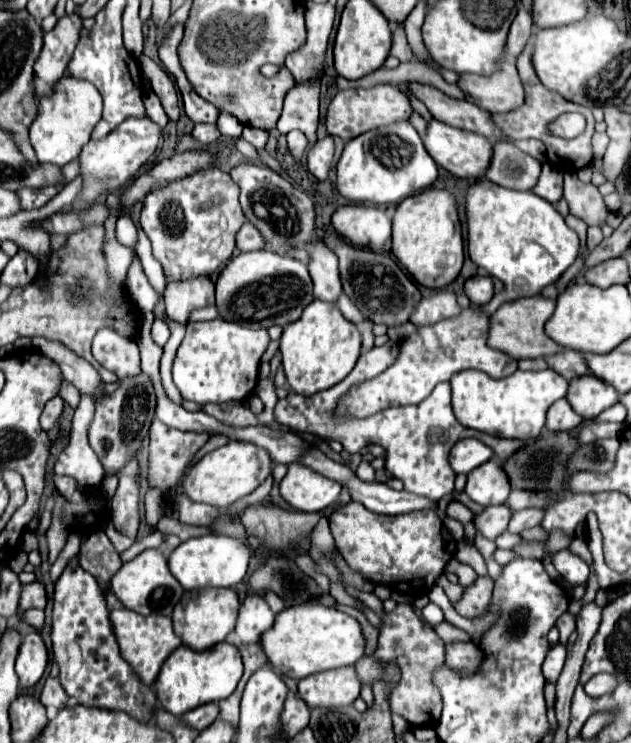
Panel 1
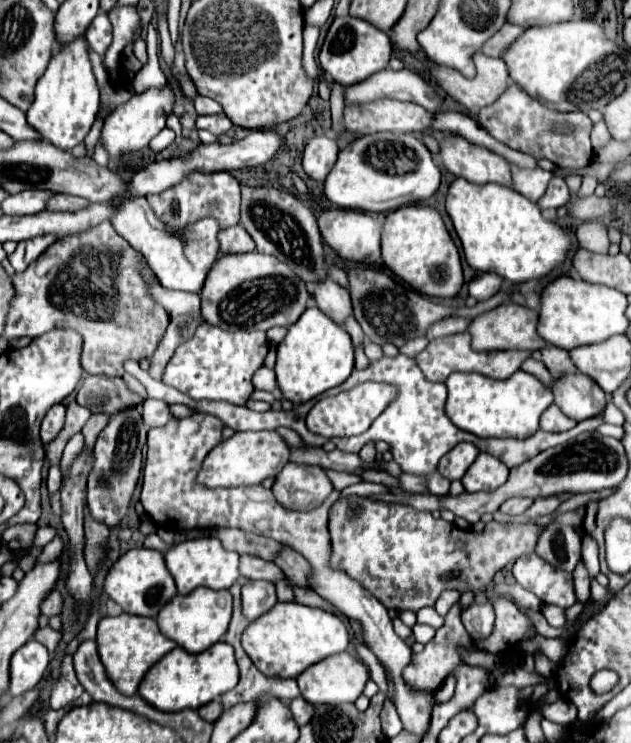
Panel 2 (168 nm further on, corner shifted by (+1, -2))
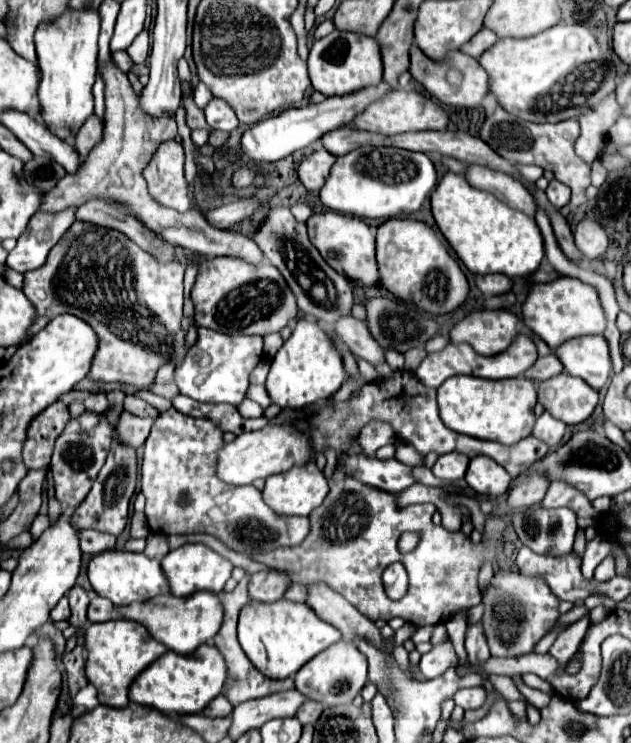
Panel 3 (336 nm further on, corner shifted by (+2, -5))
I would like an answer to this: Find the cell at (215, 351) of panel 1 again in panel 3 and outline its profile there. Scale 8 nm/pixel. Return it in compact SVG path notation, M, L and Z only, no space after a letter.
M198 329L198 339L188 351L182 365L174 371L180 393L204 403L230 403L240 405L246 397L248 377L262 361L262 337L258 335L224 335L212 329Z

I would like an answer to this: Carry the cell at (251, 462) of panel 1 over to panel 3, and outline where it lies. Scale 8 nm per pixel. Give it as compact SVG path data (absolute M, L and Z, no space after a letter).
M266 425L264 429L242 433L232 443L222 447L218 455L218 477L228 485L250 485L254 479L266 479L268 475L284 473L292 467L302 467L308 461L312 461L312 441L308 441L306 433L302 433L296 425Z

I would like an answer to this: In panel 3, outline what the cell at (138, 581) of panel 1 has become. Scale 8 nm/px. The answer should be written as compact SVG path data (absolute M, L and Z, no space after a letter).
M104 551L96 555L88 565L88 579L92 589L110 599L114 605L130 605L134 601L148 601L156 595L168 593L168 581L162 573L160 561L150 559L144 553L128 553L128 551Z

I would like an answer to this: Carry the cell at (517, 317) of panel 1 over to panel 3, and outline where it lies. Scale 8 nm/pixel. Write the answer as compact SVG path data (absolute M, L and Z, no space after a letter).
M472 311L450 329L450 343L468 343L480 355L504 351L516 337L518 319L510 311Z

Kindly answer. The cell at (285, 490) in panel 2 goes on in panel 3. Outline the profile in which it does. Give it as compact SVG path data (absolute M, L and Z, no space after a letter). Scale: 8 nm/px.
M310 461L304 467L270 475L262 491L264 503L280 515L310 515L328 495L324 473Z

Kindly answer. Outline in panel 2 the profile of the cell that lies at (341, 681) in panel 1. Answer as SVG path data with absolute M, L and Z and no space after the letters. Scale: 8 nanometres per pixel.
M347 652L335 654L333 658L325 658L325 662L317 662L317 666L309 666L305 674L297 676L297 684L301 690L301 696L311 704L343 704L343 702L355 702L357 696L363 692L365 682L369 680L367 666L349 656Z

